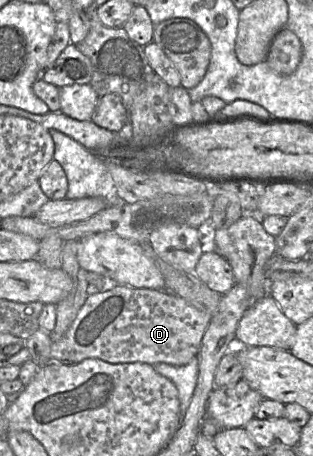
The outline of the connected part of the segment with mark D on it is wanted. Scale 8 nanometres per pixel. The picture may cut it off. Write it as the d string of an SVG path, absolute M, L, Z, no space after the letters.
M113 284L111 288L88 295L67 332L52 342L51 362L77 364L88 358L98 358L113 364L143 362L151 365L167 363L183 366L198 355L211 318L211 315L171 292Z

